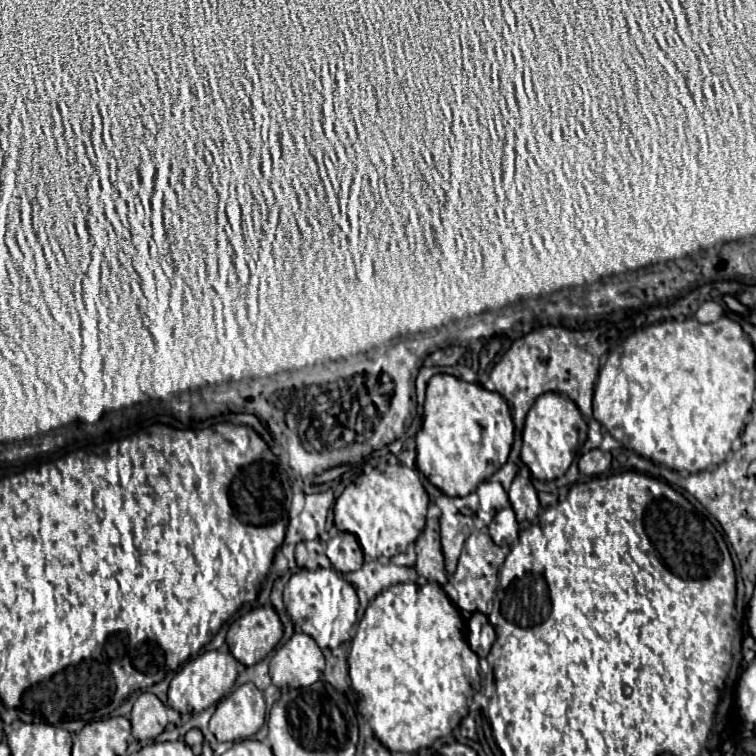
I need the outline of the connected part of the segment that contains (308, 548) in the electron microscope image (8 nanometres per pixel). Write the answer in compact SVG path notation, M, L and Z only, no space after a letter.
M304 541L295 548L295 560L298 567L315 570L318 567L328 568L331 562L326 557L324 545L317 541Z

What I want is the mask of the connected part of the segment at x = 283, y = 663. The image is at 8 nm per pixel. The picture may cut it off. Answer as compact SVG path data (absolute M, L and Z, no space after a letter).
M294 633L280 649L276 649L270 661L270 677L280 689L308 687L320 679L325 665L316 641L304 633Z

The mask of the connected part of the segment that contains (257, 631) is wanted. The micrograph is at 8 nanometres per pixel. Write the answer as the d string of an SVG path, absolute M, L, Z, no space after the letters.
M256 607L232 623L226 643L232 657L250 667L260 663L278 645L280 637L282 623L274 607Z

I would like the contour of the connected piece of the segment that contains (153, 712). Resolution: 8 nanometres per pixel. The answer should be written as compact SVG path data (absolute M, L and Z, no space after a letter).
M142 693L134 703L130 723L132 723L132 735L136 739L146 741L158 737L168 725L164 703L154 693Z

